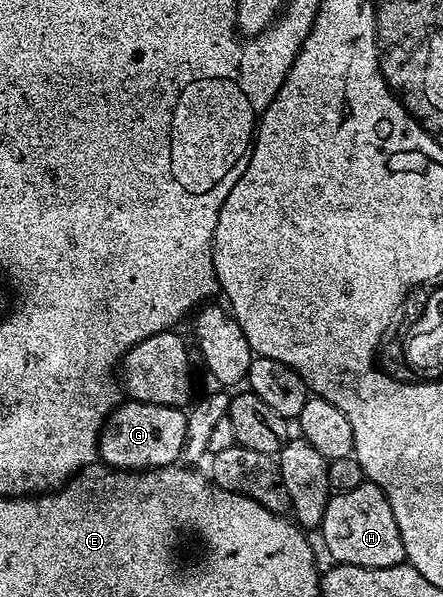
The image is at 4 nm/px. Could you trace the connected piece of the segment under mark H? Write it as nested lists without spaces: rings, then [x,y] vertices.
[[[369,480],[352,492],[331,493],[320,527],[328,552],[335,563],[344,566],[367,566],[373,570],[403,565],[406,549],[396,524],[396,516],[381,486]]]

